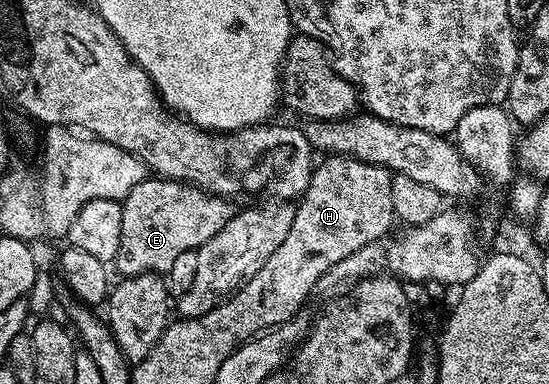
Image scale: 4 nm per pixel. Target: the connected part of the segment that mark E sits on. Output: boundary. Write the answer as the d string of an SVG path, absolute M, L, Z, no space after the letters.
M146 176L121 202L123 228L119 228L119 252L115 259L118 275L126 278L136 274L168 275L179 252L200 250L223 224L233 219L235 206L229 202L232 201L228 197L208 194L191 182Z

